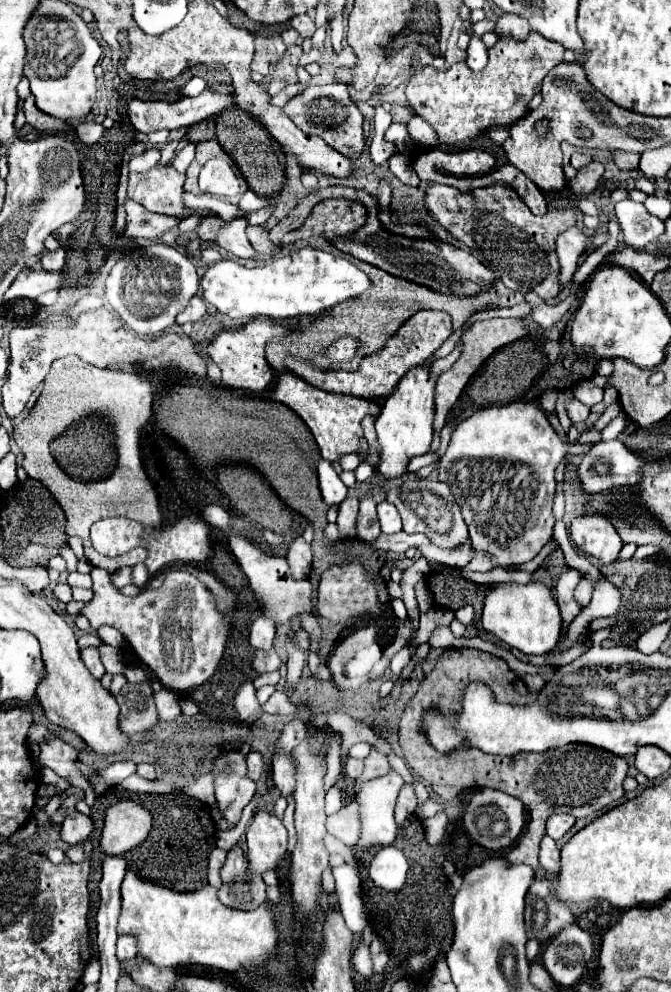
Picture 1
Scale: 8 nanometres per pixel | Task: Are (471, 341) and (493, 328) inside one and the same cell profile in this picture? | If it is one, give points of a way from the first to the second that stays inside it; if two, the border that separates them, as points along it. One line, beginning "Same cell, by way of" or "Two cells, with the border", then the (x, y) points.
Same cell, by way of (481, 333)

